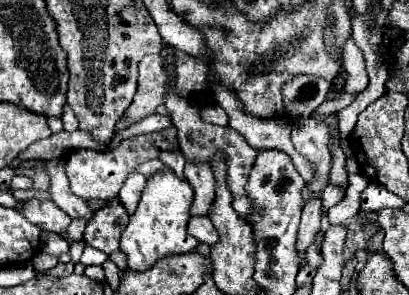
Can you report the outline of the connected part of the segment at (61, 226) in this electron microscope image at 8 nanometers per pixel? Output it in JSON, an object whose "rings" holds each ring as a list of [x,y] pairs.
{"rings":[[[36,198],[26,200],[20,212],[26,216],[28,222],[36,224],[42,230],[50,230],[56,234],[64,234],[72,222],[72,218],[68,218],[64,210],[56,208],[52,200],[36,200]]]}

